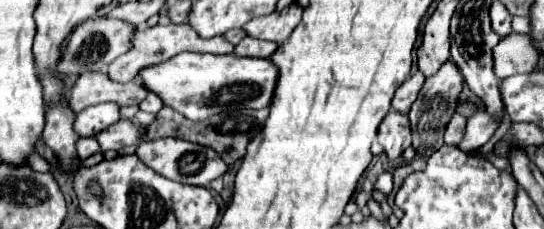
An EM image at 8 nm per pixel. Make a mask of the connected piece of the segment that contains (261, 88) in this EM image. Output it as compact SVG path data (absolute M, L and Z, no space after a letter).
M180 53L158 65L140 69L144 89L156 93L164 107L172 107L190 121L206 121L212 115L230 109L264 109L270 105L278 71L268 59L230 55L200 55Z

